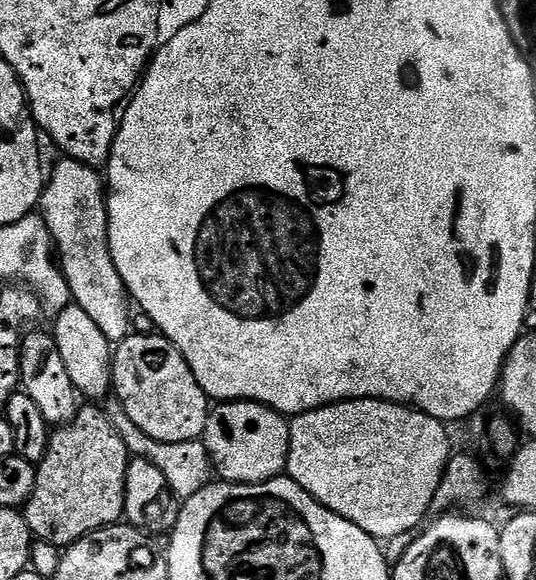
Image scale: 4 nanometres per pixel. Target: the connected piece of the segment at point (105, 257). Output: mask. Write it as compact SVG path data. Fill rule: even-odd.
M60 157L56 168L51 168L50 181L44 184L38 211L49 229L58 266L69 283L72 303L86 309L109 343L121 343L133 330L128 312L130 296L110 253L106 183L101 172L77 159Z

